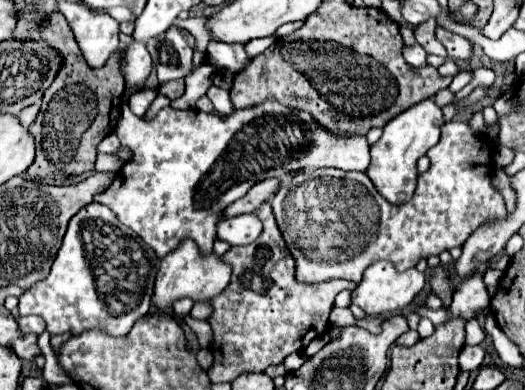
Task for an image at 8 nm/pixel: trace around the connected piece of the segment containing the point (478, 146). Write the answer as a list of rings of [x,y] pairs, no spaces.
[[[448,122],[442,128],[440,142],[430,150],[432,166],[418,176],[418,188],[410,202],[394,206],[384,200],[376,188],[370,184],[364,172],[344,172],[336,168],[322,168],[312,172],[294,174],[292,180],[276,192],[272,198],[272,210],[278,222],[278,228],[296,258],[296,278],[300,282],[320,282],[330,278],[346,278],[360,282],[364,270],[378,260],[392,260],[396,268],[408,270],[414,268],[420,258],[430,254],[440,254],[454,246],[462,246],[466,238],[484,222],[492,218],[504,218],[506,206],[492,188],[492,152],[494,146],[486,140],[474,136],[466,122]]]

